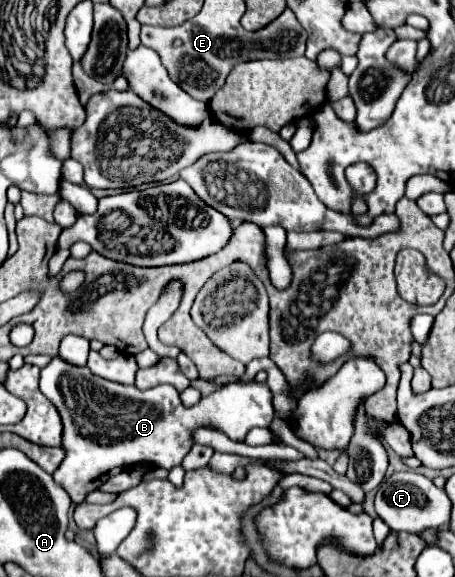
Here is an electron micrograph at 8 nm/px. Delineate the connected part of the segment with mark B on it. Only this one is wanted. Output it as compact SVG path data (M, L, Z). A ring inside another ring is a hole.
M52 357L52 361L42 369L40 375L40 391L54 403L58 413L62 415L64 423L64 439L62 445L66 449L66 457L62 465L54 473L54 481L62 485L74 503L82 503L90 491L96 489L96 481L108 473L122 473L124 469L148 463L162 469L172 469L180 465L180 461L188 455L194 445L194 431L204 427L214 427L226 433L232 441L242 443L246 433L254 427L270 427L272 421L272 399L274 393L270 391L268 383L230 383L222 389L202 397L196 405L184 407L180 401L180 393L172 385L156 385L152 389L140 391L134 385L120 385L116 381L108 381L102 377L92 375L88 367L76 367L62 357Z

